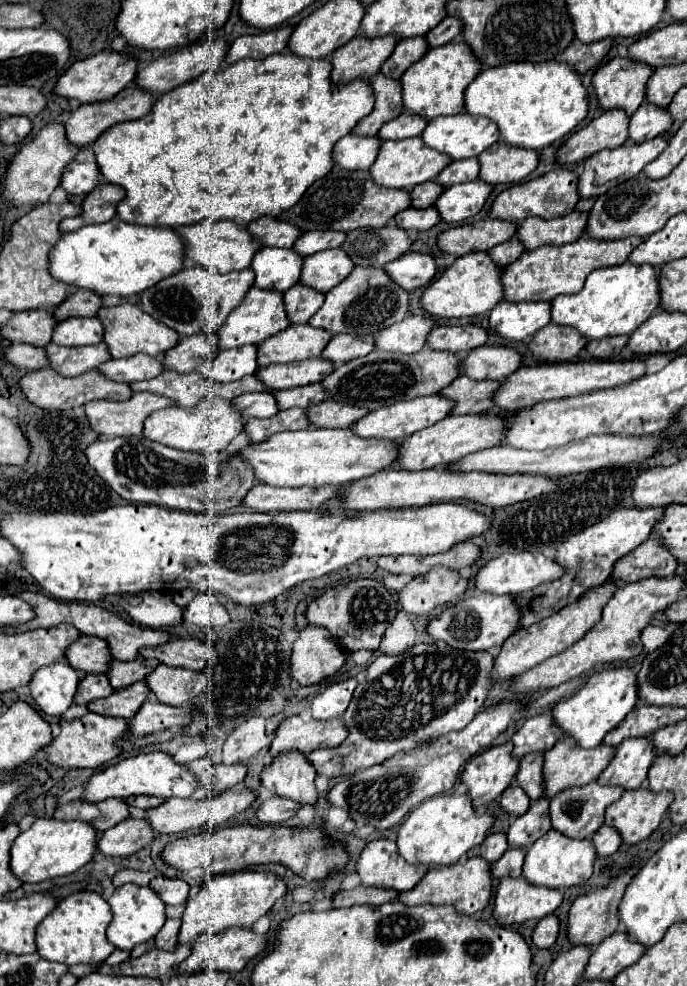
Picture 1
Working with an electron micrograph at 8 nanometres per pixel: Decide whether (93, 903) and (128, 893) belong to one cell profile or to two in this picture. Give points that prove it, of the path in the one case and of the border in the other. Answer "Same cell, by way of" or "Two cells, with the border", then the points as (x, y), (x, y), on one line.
Two cells, with the border (107, 896), (113, 919), (106, 933), (109, 942), (114, 944), (116, 949)

